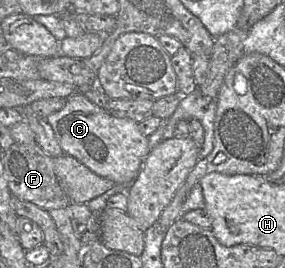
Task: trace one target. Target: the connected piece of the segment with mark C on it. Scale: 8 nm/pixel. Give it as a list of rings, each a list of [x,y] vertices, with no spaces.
[[[78,92],[66,99],[65,106],[49,115],[46,121],[52,127],[64,154],[76,158],[92,172],[113,181],[115,185],[130,185],[137,177],[151,151],[148,137],[141,133],[137,122],[128,118],[114,117],[105,109],[91,102],[82,92]]]

